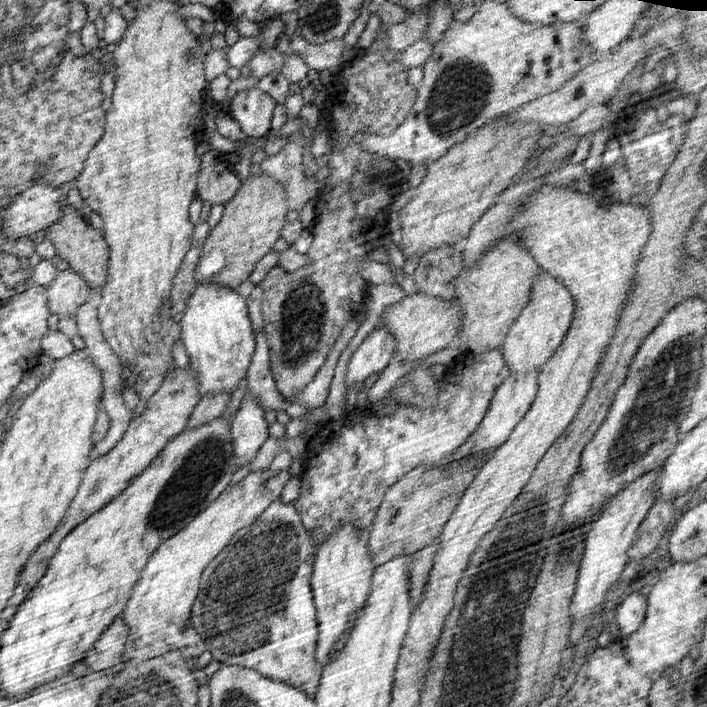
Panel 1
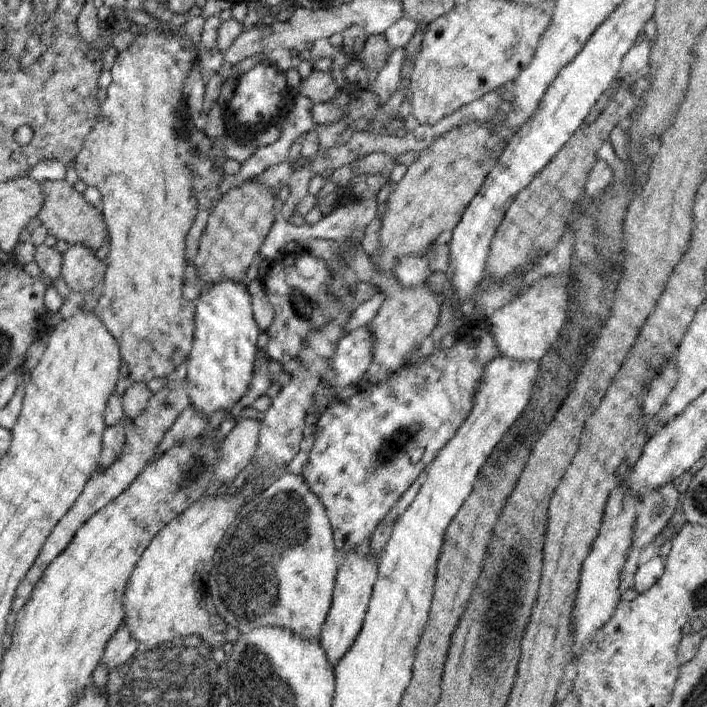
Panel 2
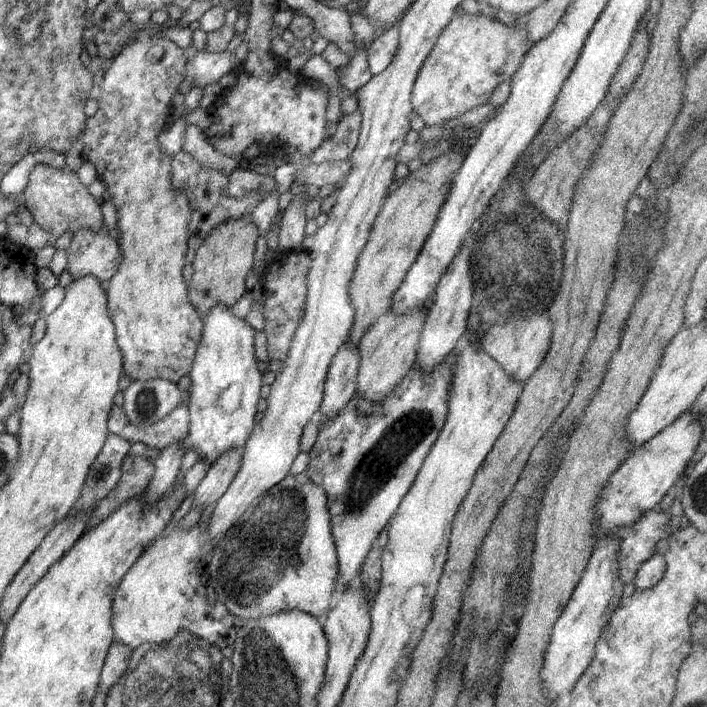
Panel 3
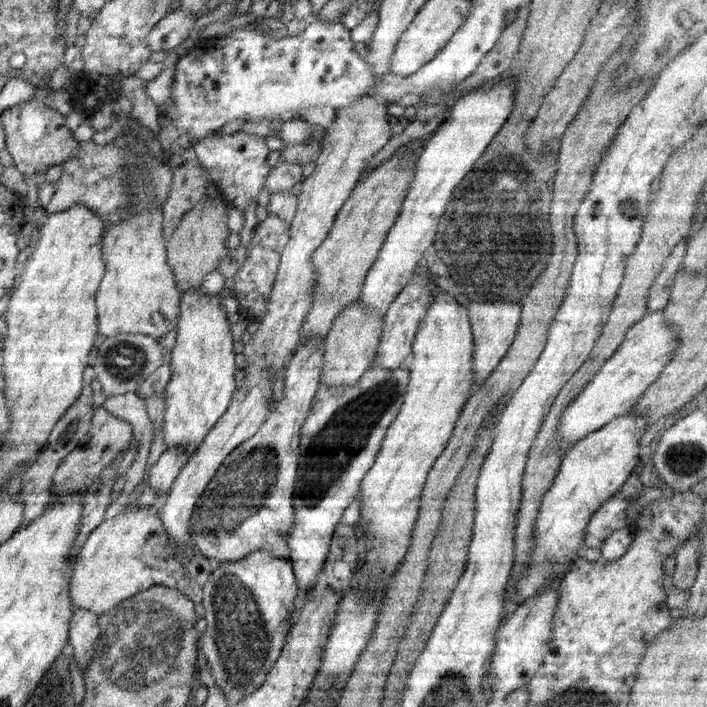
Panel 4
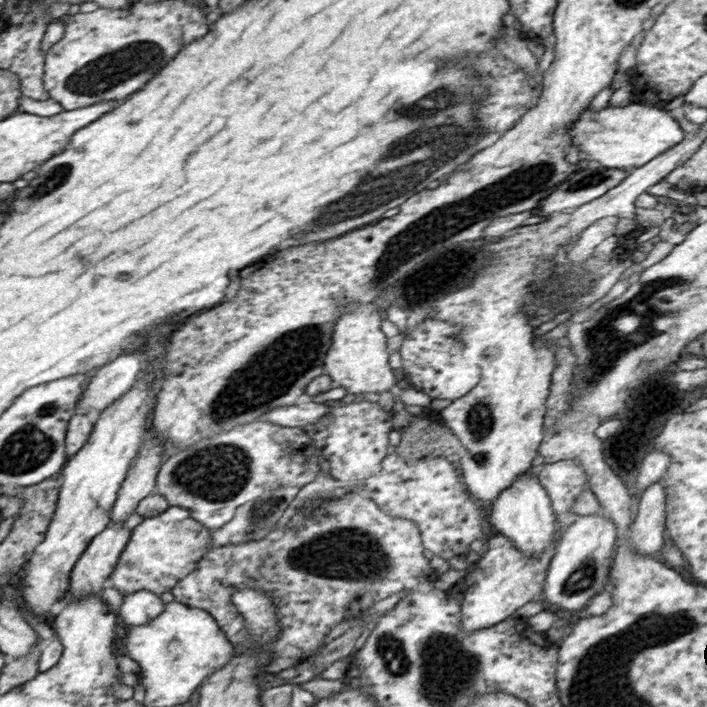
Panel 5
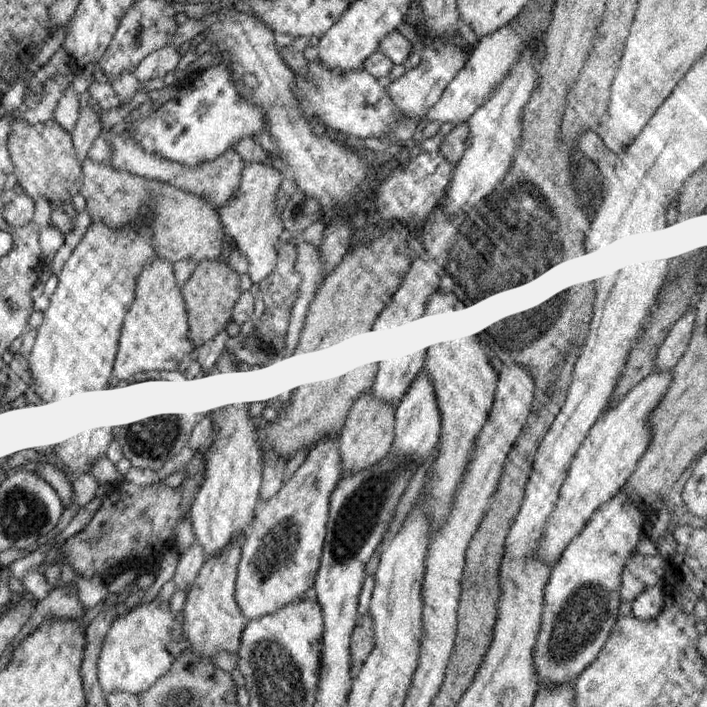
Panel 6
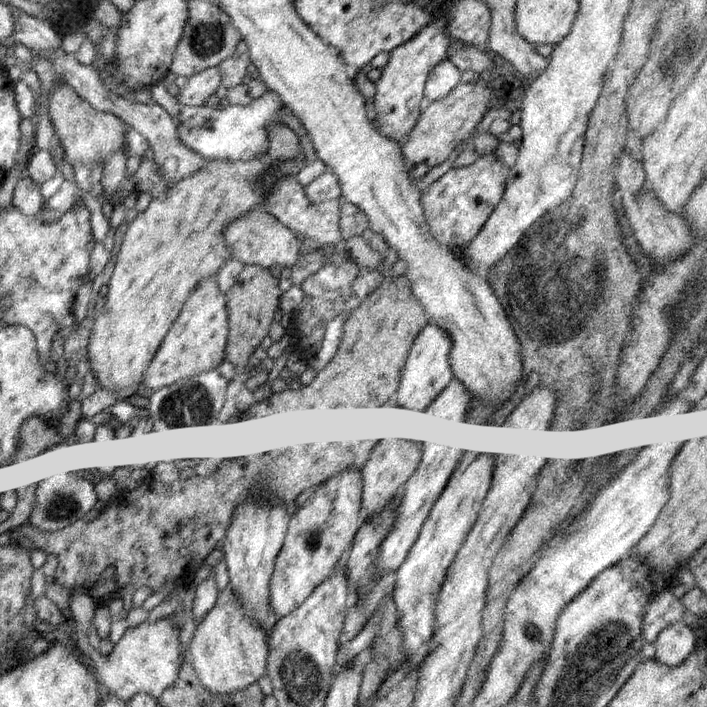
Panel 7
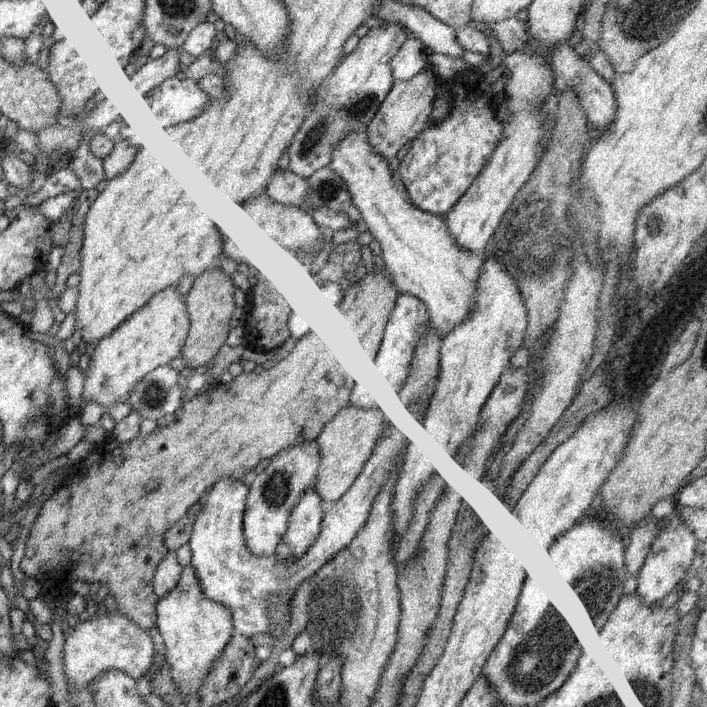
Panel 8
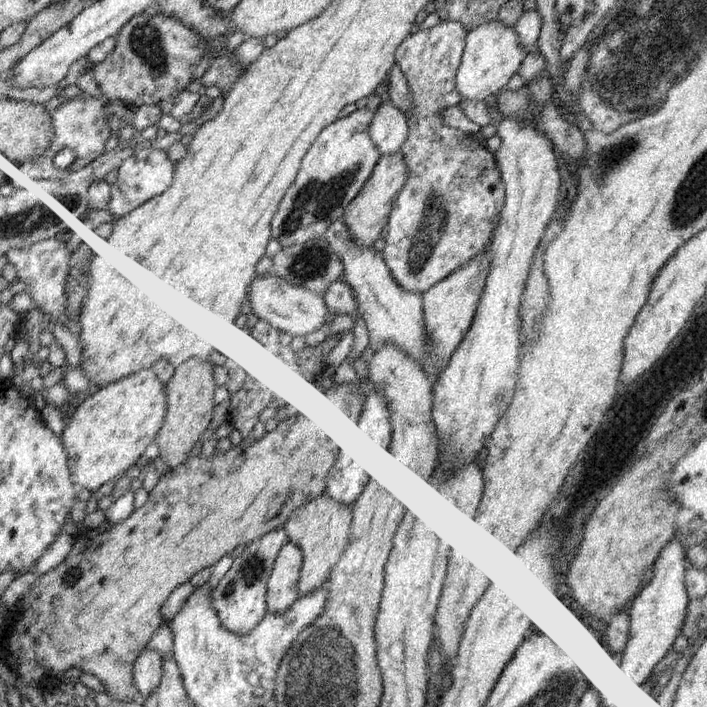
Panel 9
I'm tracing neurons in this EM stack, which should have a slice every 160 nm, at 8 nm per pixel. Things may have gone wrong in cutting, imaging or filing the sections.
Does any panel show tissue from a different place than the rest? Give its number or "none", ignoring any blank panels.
5

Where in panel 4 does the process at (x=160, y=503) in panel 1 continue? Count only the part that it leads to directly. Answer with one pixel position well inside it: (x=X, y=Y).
(x=12, y=623)

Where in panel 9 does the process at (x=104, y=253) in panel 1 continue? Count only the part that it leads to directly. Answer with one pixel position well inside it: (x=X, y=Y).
(x=21, y=131)

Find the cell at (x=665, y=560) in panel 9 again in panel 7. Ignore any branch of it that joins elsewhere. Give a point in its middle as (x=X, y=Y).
(x=674, y=645)

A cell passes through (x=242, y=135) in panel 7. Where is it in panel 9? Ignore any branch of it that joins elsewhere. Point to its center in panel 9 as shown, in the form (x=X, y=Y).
(x=146, y=174)

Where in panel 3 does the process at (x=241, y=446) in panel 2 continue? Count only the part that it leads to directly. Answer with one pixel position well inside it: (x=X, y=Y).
(x=217, y=481)

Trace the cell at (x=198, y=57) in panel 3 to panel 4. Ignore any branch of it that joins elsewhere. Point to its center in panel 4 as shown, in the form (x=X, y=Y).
(x=174, y=29)

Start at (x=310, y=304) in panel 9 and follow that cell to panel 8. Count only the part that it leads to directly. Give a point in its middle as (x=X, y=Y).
(x=282, y=227)

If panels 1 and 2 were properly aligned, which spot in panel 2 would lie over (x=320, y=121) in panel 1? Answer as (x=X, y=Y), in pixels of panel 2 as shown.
(x=318, y=96)

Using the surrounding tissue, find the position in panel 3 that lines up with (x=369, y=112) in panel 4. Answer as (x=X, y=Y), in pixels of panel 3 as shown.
(x=386, y=153)

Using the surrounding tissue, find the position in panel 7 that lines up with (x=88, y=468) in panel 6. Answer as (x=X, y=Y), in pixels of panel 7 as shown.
(x=119, y=433)

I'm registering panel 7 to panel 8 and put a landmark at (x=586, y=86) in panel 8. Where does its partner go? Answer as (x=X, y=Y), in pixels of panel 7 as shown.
(x=607, y=132)

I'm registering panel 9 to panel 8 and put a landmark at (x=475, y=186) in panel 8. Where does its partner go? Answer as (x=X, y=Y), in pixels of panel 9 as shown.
(x=461, y=254)

